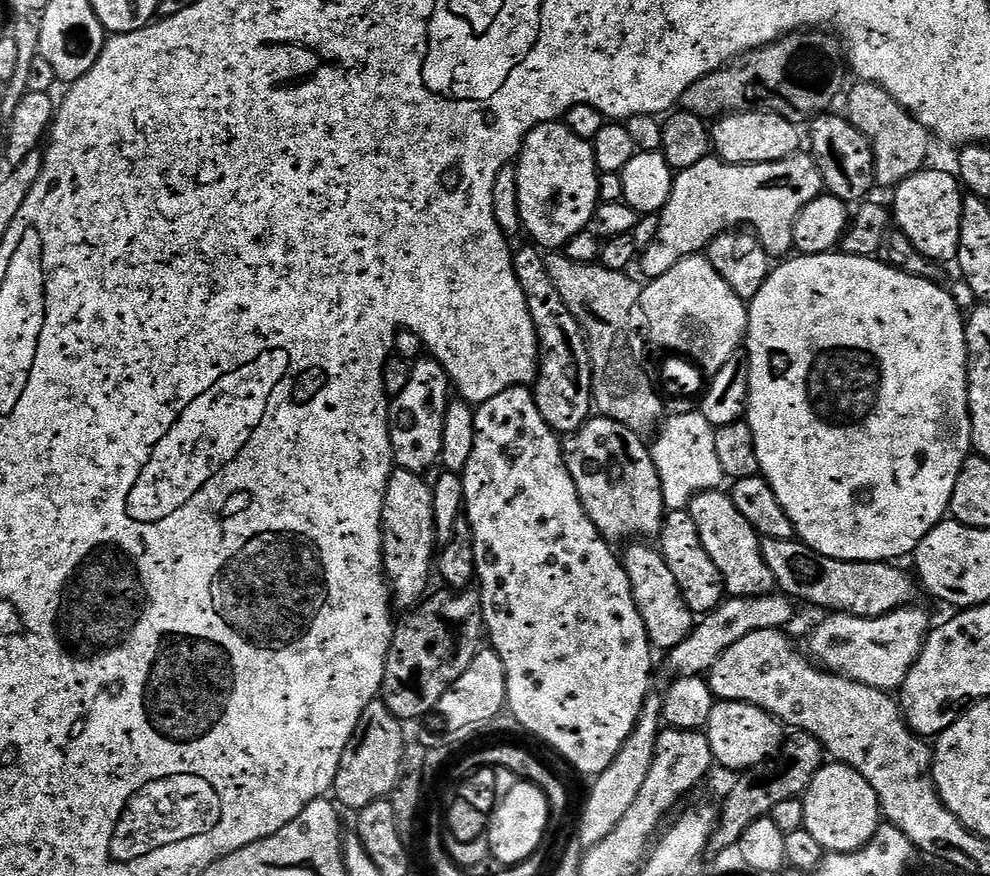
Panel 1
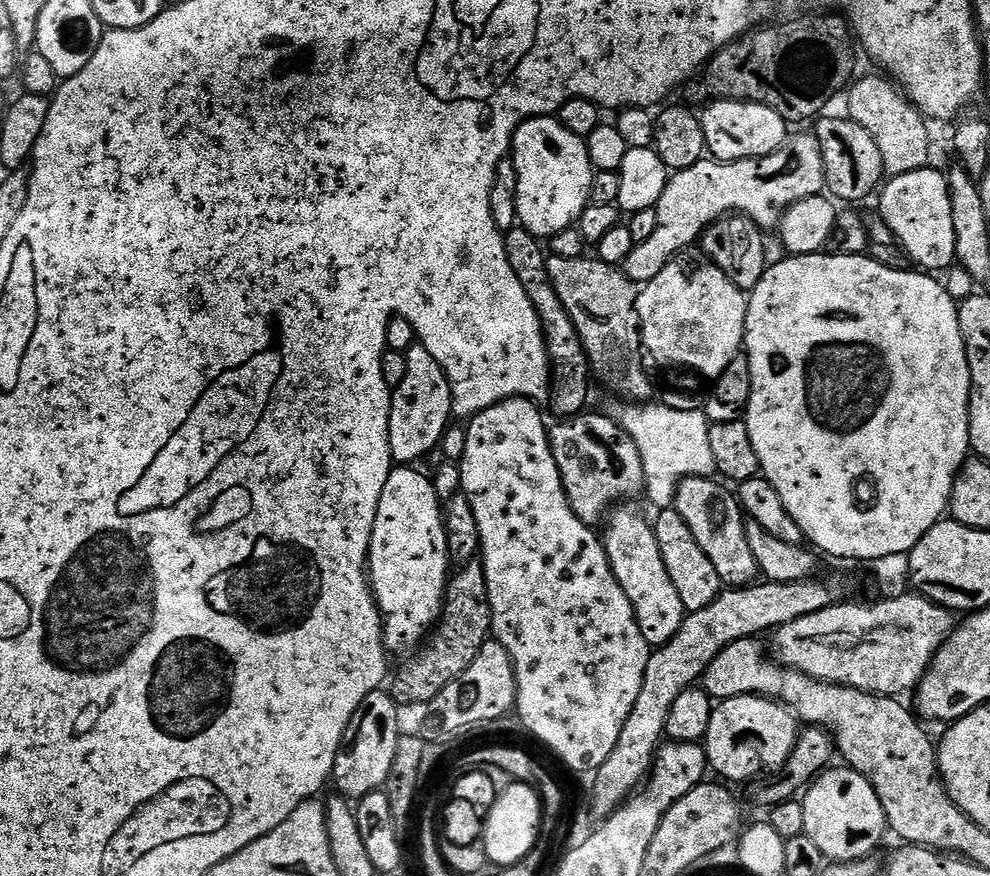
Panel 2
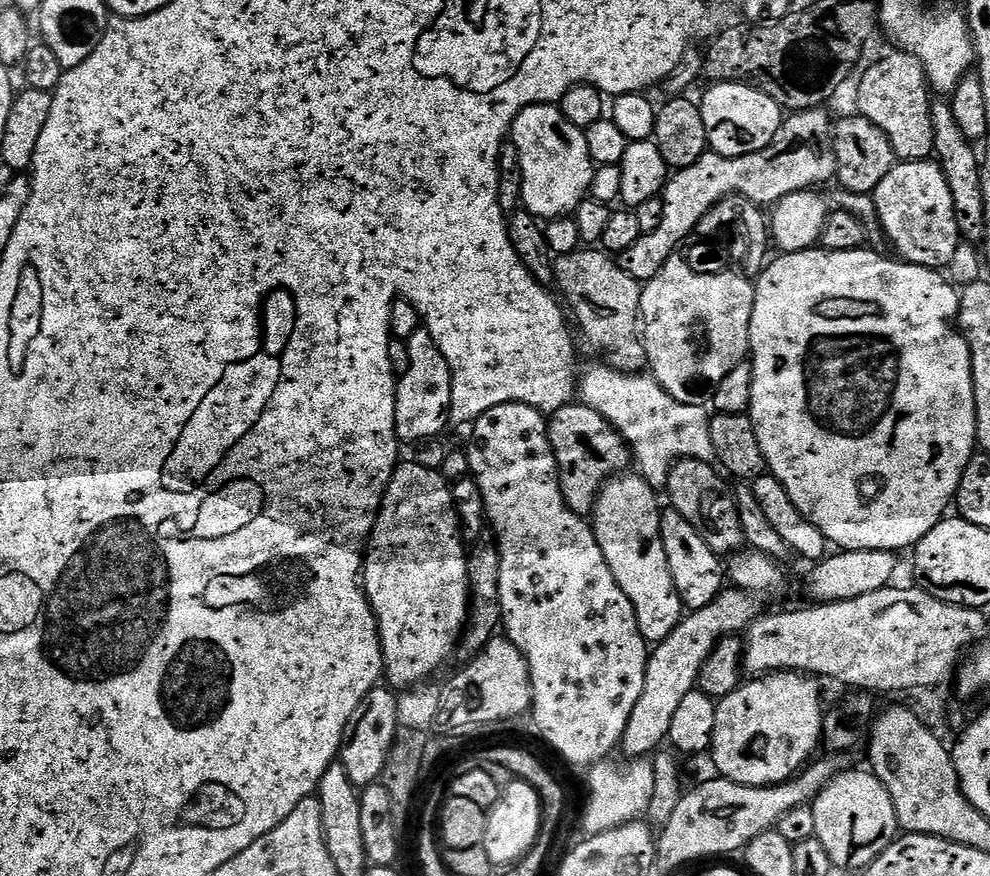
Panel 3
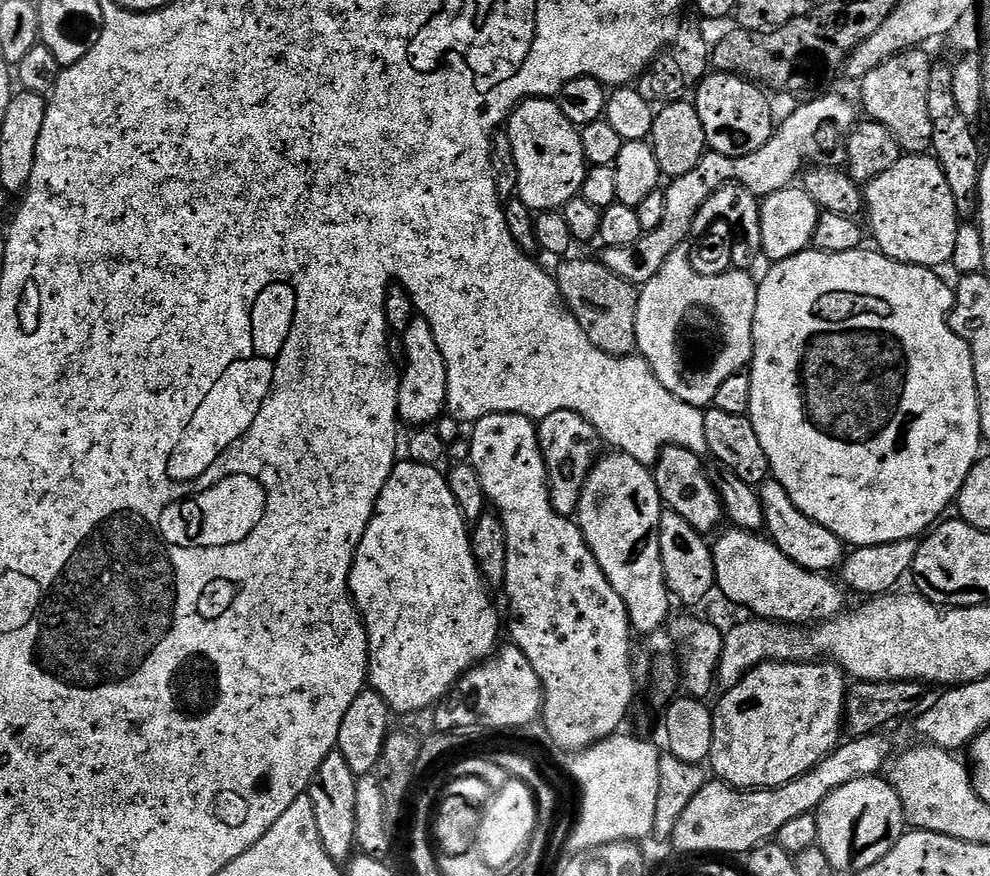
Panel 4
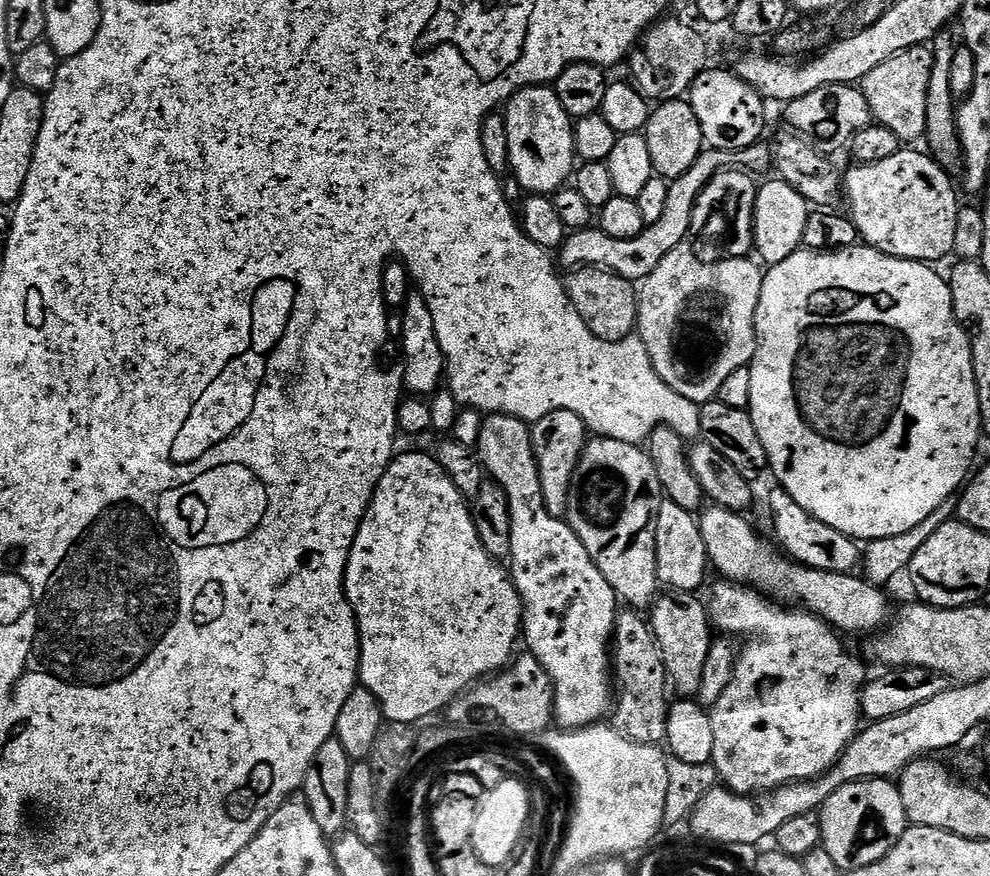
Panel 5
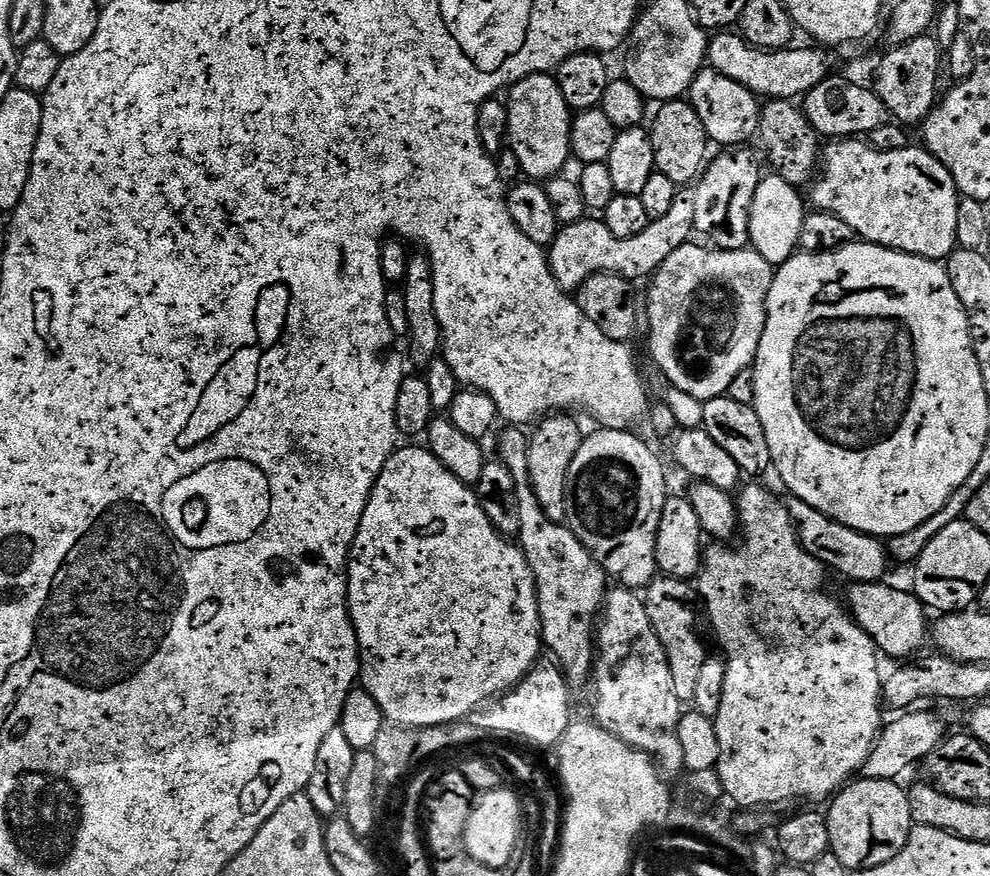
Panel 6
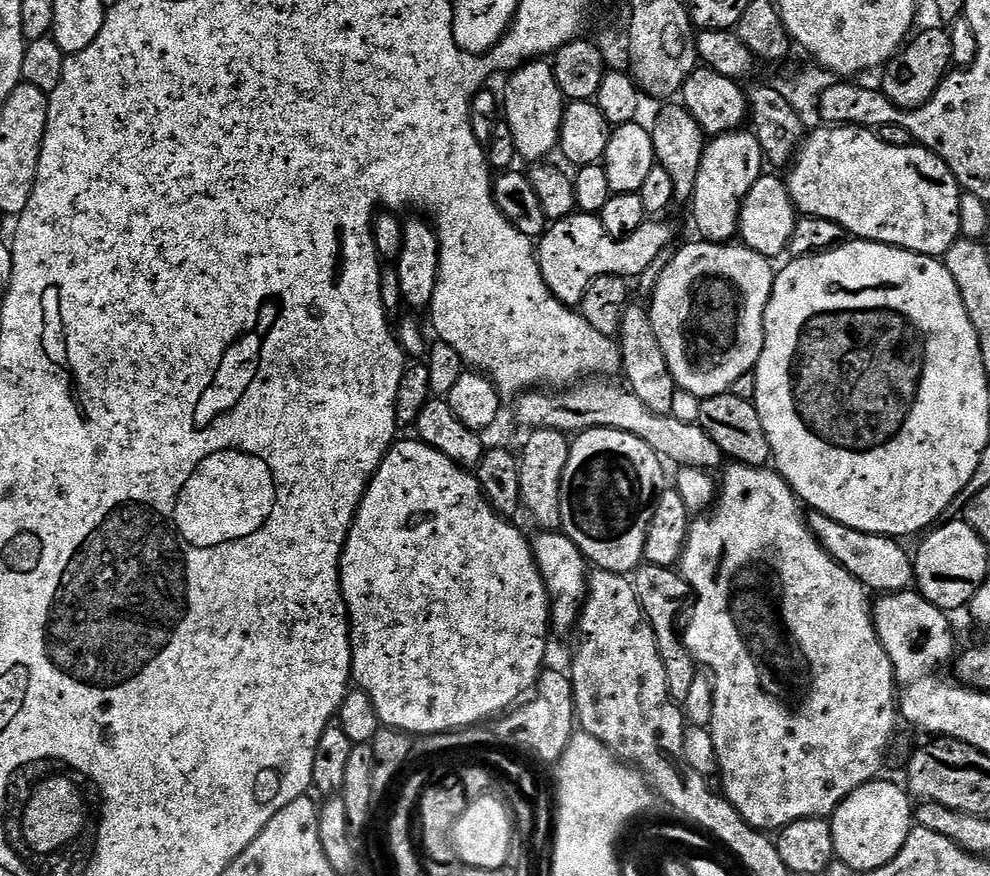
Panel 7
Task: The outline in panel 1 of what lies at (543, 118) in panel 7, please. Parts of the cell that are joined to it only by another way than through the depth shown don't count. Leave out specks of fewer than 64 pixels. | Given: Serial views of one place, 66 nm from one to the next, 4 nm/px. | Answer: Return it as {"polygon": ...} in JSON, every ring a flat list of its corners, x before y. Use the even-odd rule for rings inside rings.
{"polygon":[[564,122,540,124,525,138,520,154,515,161,516,185,521,196,522,222,526,232,532,236,531,243,541,250,560,250,576,235,585,231,594,218,594,210,600,205,598,186,600,176,596,166,596,155,591,143,576,137]]}

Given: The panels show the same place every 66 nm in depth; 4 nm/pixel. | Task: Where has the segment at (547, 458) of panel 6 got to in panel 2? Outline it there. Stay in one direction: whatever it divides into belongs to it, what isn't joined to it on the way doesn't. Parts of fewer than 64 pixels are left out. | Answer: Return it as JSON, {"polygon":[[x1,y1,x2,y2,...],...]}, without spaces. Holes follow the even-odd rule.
{"polygon":[[577,414,556,422,560,424,553,423,548,441,574,514,584,524,596,526,621,502,632,502,635,496,643,497,646,489,638,446,634,446,632,439,611,415,588,415]]}

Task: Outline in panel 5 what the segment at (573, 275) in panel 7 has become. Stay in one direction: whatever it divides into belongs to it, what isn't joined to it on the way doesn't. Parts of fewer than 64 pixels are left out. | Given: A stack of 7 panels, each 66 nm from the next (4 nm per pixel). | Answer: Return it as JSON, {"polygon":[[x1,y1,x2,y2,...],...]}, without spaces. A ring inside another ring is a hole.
{"polygon":[[759,144,748,147,738,152,718,151,716,148,706,148,701,152,698,162,691,167,686,174,673,181,665,191,666,207,662,210,662,218,658,222,647,225,638,238,610,238,610,234,601,232,599,227,581,228,573,231,564,241,563,247,559,249,559,263,565,264,565,269,575,270,577,268,607,268,609,272,617,272,619,276,625,276,633,282,643,282,654,269,658,262,674,250,674,246,685,243,692,229,693,208,701,190,705,188,720,171,739,168,754,174,761,174,767,167,770,168,772,160,769,149]]}

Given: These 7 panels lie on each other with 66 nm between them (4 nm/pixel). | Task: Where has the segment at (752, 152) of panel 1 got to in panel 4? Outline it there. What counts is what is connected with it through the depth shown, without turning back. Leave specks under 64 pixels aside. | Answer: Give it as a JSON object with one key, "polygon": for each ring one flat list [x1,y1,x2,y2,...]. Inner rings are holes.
{"polygon":[[713,71,711,74,705,75,704,79,696,85,694,95,696,95,696,97,694,97,694,103,696,105,696,109,698,110,698,118,702,118,702,130,706,130,706,142,708,143,708,147,711,151,716,152,718,155,742,156,748,155,751,152,757,152,759,148,768,144,768,140,774,134,774,124,772,128,772,104,766,97,764,97,764,95,766,95,765,89,757,86,753,83,753,81,746,80,744,77,737,76,731,72]]}

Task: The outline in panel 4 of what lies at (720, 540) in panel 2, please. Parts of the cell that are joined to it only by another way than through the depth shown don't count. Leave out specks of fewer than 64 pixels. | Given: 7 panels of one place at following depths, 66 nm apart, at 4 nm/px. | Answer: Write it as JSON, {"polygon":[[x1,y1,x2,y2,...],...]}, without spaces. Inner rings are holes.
{"polygon":[[668,445,656,460,654,475,661,501,671,511,681,514,701,535,708,536,711,535,710,532,715,533,721,527,719,524,725,519,725,514,721,498,709,481,706,466,701,460,701,455,689,448]]}

